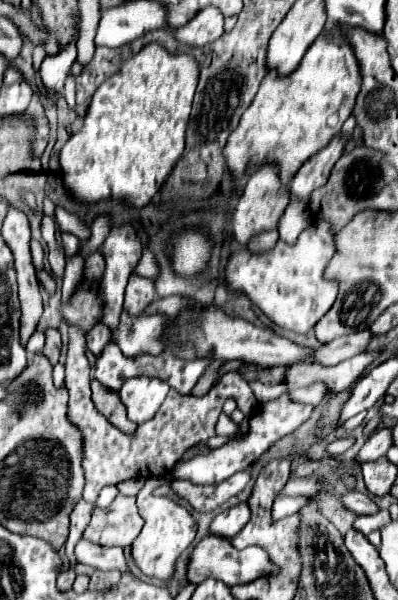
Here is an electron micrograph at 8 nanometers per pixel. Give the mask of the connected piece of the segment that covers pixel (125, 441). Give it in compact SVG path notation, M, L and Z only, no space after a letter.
M69 326L69 350L67 350L67 362L65 362L65 386L69 386L69 418L81 426L83 438L85 438L85 492L83 500L89 504L97 502L97 496L103 486L107 484L119 484L129 478L157 478L169 472L169 468L197 442L207 440L215 436L215 422L221 414L221 406L229 396L233 396L237 407L245 414L251 416L251 412L257 406L254 393L245 378L239 372L229 372L219 380L219 384L213 386L205 396L183 396L177 390L169 390L167 400L161 404L157 414L149 420L137 426L133 434L121 432L117 426L113 426L103 414L97 412L93 400L91 400L91 388L89 388L89 362L85 354L85 336L87 332L79 326Z

